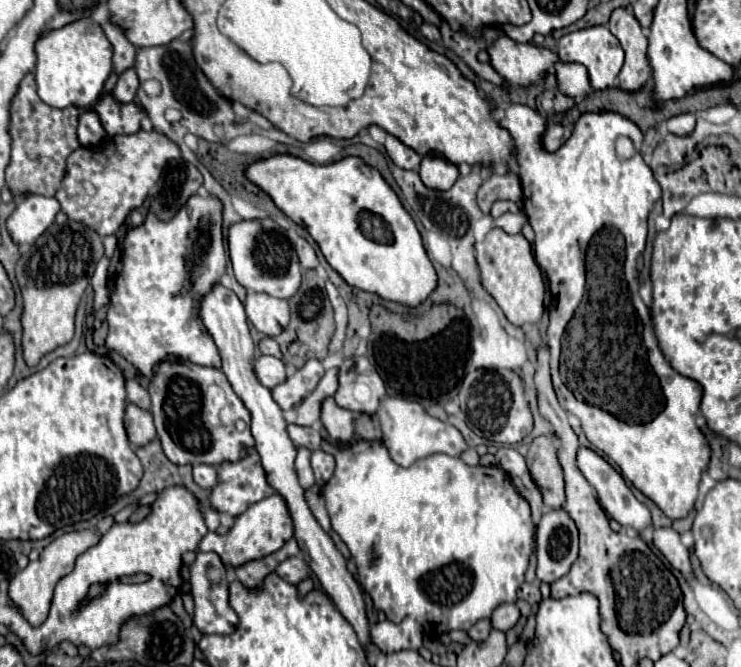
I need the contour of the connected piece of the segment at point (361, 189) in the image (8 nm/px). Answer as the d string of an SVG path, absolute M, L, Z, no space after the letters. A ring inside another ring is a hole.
M289 153L271 155L247 165L245 177L259 185L287 217L291 217L295 223L305 223L327 263L349 285L403 305L419 305L437 287L437 273L425 253L415 221L403 209L399 197L381 177L381 173L363 163L361 157L343 157L329 165L315 165Z

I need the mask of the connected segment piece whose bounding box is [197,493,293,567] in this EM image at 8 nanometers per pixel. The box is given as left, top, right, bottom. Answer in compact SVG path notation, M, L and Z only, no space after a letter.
M275 493L275 495L267 497L267 499L261 499L259 503L251 505L243 515L239 515L229 533L217 535L217 533L209 531L201 539L197 551L215 551L215 553L219 553L219 557L223 559L225 565L239 567L239 565L243 565L247 561L261 559L261 557L273 553L273 551L281 549L285 545L285 541L289 541L291 537L293 537L293 521L291 521L287 503L279 493Z

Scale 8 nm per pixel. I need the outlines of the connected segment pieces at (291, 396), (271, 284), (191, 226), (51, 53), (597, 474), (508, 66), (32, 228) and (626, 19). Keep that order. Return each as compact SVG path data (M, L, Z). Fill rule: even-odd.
M309 359L301 369L291 373L283 383L279 383L271 391L273 399L279 403L281 409L291 409L301 399L305 399L307 395L311 395L315 391L323 373L325 373L325 369L323 369L321 361Z
M271 219L239 221L229 227L227 235L229 259L235 271L235 279L251 291L267 293L271 297L289 299L301 285L301 267L293 243L285 237L283 229Z
M193 195L169 223L149 213L143 225L131 229L123 241L123 269L111 293L105 347L117 351L145 377L151 377L153 367L167 355L221 367L219 351L199 317L201 297L225 273L221 213L219 199Z
M79 19L57 31L45 33L35 43L35 55L37 55L35 81L39 97L47 105L57 109L91 107L99 99L103 85L113 69L111 65L113 47L109 47L103 29L95 25L91 19Z
M579 447L577 451L577 467L581 469L581 473L585 475L585 479L597 489L597 495L599 495L599 503L601 507L605 509L605 513L609 517L613 517L615 521L619 521L623 527L633 527L635 531L641 531L643 527L651 525L651 515L649 515L649 509L635 499L633 491L629 489L629 485L625 483L625 479L601 457L597 455L593 449L587 449L587 447Z
M507 35L499 37L487 51L493 69L511 85L519 87L539 85L549 69L559 61L555 51L531 43L515 43Z
M29 195L21 199L5 223L13 243L35 243L37 237L55 221L59 209L61 207L55 197Z
M615 9L611 13L609 31L621 41L625 49L625 65L619 73L619 87L625 91L641 89L651 79L647 37L643 35L641 25L629 9Z

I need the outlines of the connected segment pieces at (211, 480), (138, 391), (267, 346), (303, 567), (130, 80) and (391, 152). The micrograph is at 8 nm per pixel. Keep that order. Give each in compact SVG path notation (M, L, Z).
M193 465L193 479L203 489L213 489L217 485L217 469L211 465Z
M129 379L129 381L125 383L125 387L127 387L127 399L129 399L131 403L135 403L135 405L139 405L139 407L143 407L143 409L149 409L151 397L149 397L147 389L143 389L135 379Z
M263 339L261 343L259 343L259 349L261 349L261 353L263 355L273 355L273 357L277 357L277 359L283 359L283 353L281 353L281 349L279 347L275 347L275 341L273 339Z
M289 557L277 567L275 573L291 585L299 585L303 579L309 577L309 565L299 557Z
M129 69L129 71L119 75L119 81L117 81L115 89L113 89L113 99L117 103L133 103L137 89L139 89L137 73L135 73L135 69Z
M387 135L385 149L387 149L387 155L391 157L391 161L393 161L397 167L401 167L401 169L413 169L413 171L419 171L421 155L417 155L411 147L407 147L405 143L401 143L397 137Z

